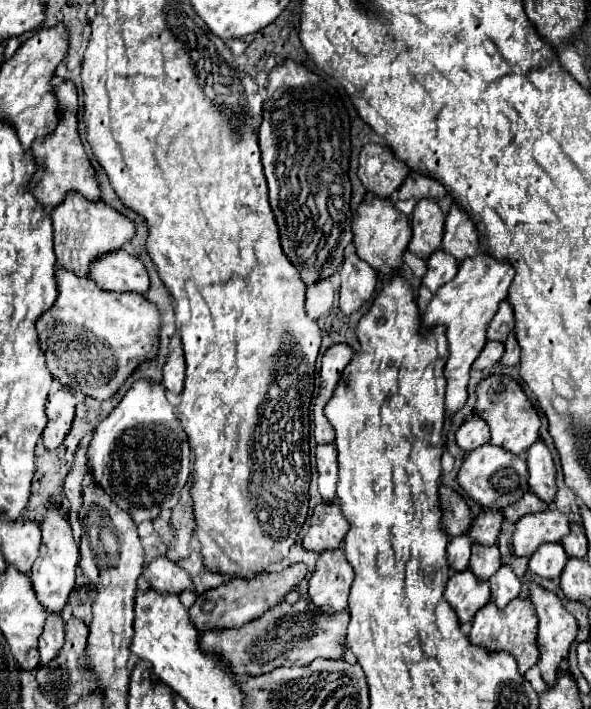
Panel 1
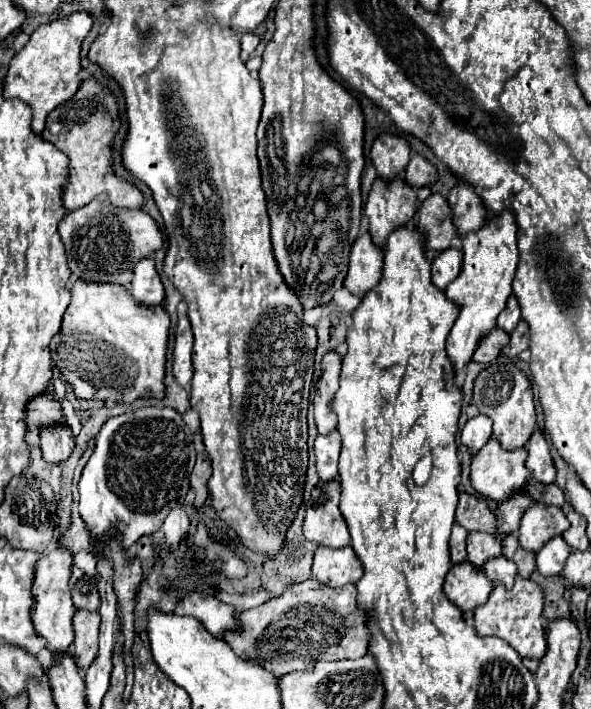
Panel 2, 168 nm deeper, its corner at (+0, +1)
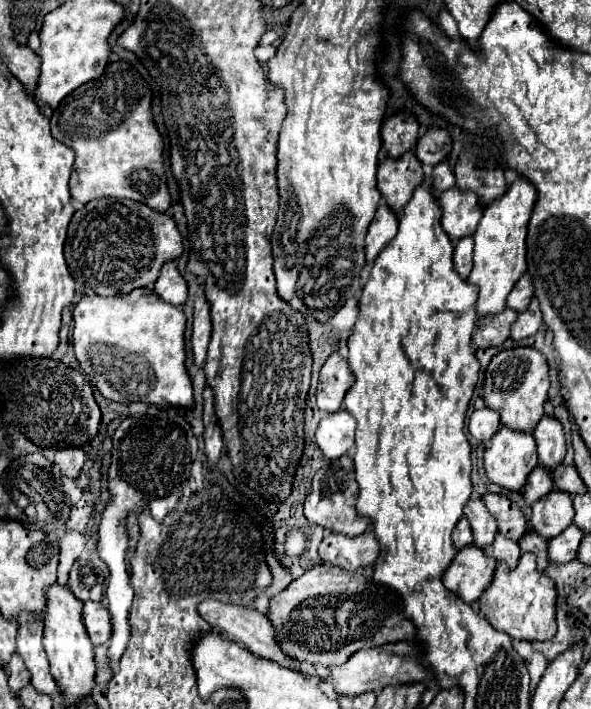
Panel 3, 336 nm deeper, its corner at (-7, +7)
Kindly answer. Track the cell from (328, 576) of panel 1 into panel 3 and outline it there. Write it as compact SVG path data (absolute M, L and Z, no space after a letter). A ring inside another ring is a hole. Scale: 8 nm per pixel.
M365 531L359 537L329 533L319 545L319 555L325 563L331 563L345 571L357 571L375 563L379 555L379 543L371 531Z

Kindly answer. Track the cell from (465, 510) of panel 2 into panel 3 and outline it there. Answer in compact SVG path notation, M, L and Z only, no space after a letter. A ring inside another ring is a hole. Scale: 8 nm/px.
M485 493L481 501L487 507L487 511L495 517L499 533L505 535L507 539L517 541L527 531L527 523L521 509L515 503L511 503L507 497L497 493Z

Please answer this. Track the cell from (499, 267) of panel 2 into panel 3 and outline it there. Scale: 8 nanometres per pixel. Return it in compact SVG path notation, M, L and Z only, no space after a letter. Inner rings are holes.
M517 177L503 197L495 199L493 203L489 203L489 207L485 207L485 213L473 235L475 239L473 269L467 277L467 283L473 283L479 287L479 299L475 303L477 319L483 319L483 315L501 313L505 309L509 291L515 287L519 277L527 271L525 235L527 235L527 223L535 205L535 197L537 197L535 187L527 179Z

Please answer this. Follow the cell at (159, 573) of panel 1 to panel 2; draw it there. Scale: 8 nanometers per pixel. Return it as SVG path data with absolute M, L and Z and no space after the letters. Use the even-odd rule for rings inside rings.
M192 593L180 601L174 613L198 619L214 637L222 637L226 631L240 629L238 621L234 619L234 607L212 595Z

